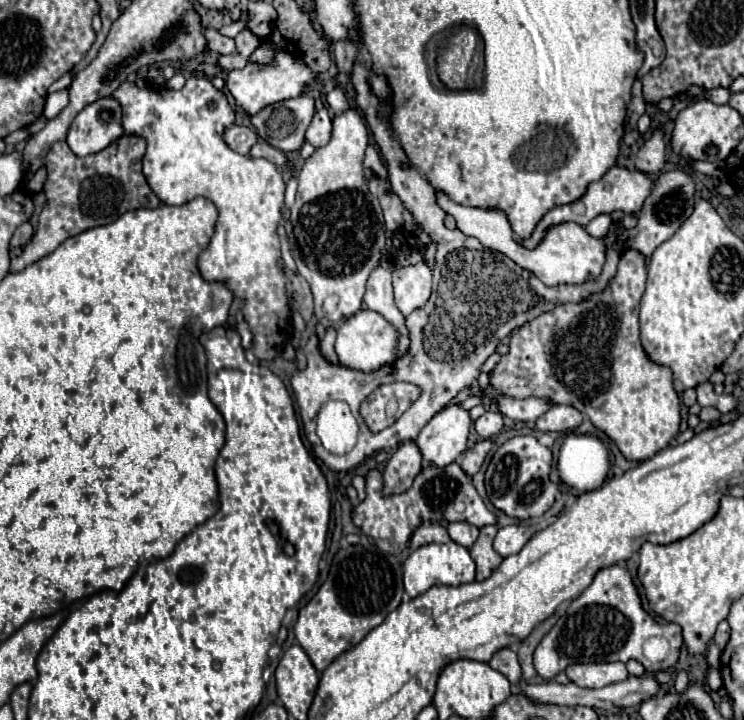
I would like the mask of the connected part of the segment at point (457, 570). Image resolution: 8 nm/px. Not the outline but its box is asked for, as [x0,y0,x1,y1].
[404,542,474,596]

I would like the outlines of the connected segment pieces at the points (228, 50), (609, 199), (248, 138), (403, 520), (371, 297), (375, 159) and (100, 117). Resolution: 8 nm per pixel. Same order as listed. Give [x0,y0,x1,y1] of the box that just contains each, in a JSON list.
[[204,30,236,54],[520,166,654,248],[224,124,258,154],[352,462,496,554],[364,266,410,356],[364,146,388,180],[66,96,122,156]]

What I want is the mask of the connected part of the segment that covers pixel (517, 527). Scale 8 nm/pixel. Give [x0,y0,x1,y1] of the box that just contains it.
[494,524,532,558]

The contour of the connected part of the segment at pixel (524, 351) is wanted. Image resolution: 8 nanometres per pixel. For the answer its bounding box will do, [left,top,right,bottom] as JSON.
[490,250,680,462]

